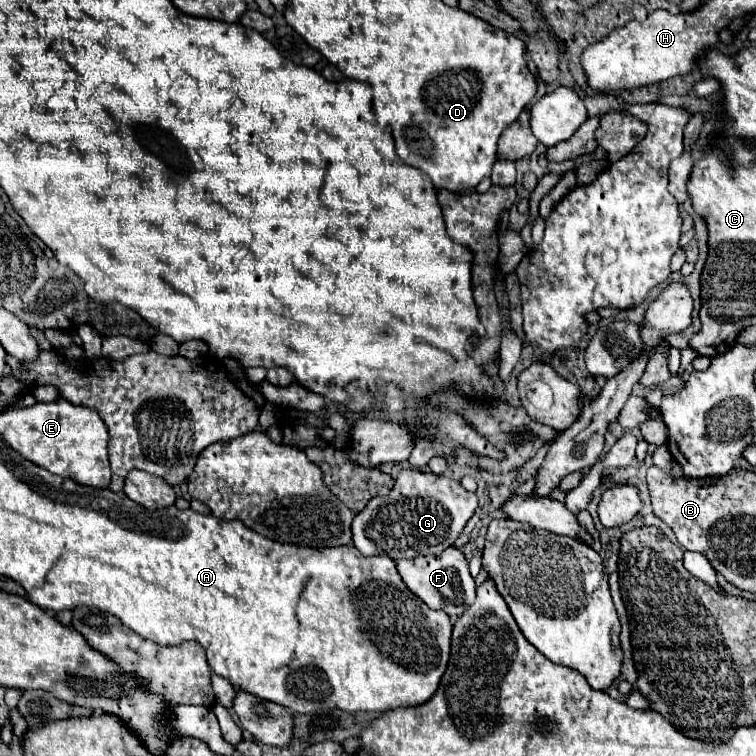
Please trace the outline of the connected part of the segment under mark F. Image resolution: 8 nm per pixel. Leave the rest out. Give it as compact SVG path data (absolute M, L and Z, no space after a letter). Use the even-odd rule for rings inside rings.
M447 548L439 556L417 556L413 560L399 560L397 570L413 594L417 594L429 608L443 610L451 618L459 618L465 608L475 602L475 582L469 574L465 556L457 548Z

